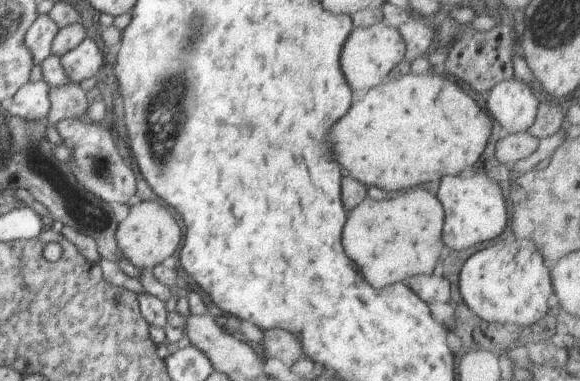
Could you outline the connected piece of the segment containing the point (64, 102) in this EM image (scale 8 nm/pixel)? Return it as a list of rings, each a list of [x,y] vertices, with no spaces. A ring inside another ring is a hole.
[[[73,82],[62,87],[50,86],[48,120],[55,124],[63,119],[85,119],[91,96],[83,91],[79,84]]]

